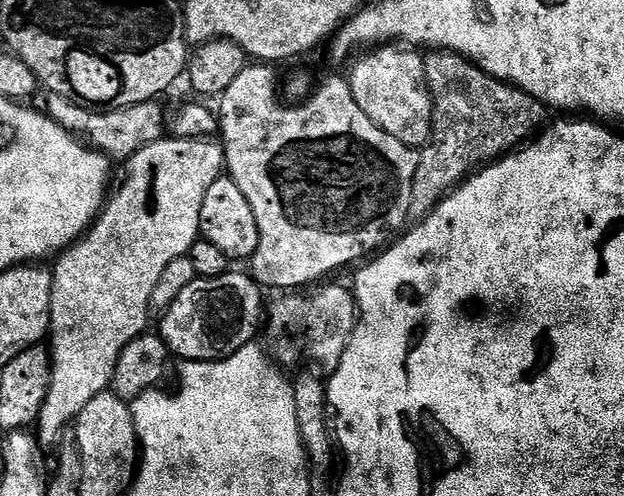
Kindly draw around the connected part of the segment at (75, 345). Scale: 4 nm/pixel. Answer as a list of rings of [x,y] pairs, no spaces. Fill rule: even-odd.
[[[168,135],[142,147],[142,151],[128,158],[123,169],[120,186],[111,190],[92,228],[54,261],[50,330],[52,378],[38,422],[38,440],[44,447],[61,444],[64,428],[75,422],[90,399],[111,386],[114,367],[118,367],[126,343],[149,328],[154,287],[162,271],[166,271],[174,259],[187,257],[193,243],[200,237],[202,199],[206,199],[206,191],[210,191],[210,183],[217,181],[226,169],[224,146],[216,139]]]

